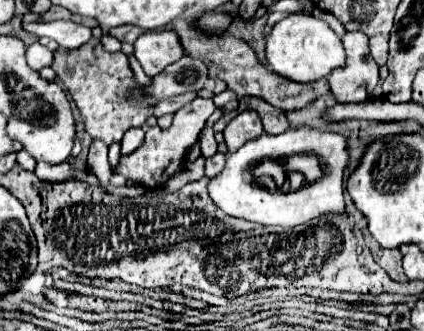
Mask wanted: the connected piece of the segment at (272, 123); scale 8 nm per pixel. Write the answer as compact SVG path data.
M241 98L239 100L239 110L249 110L249 108L259 112L267 134L281 134L289 128L285 112L277 110L275 106L269 106L265 100L261 100L261 98Z

